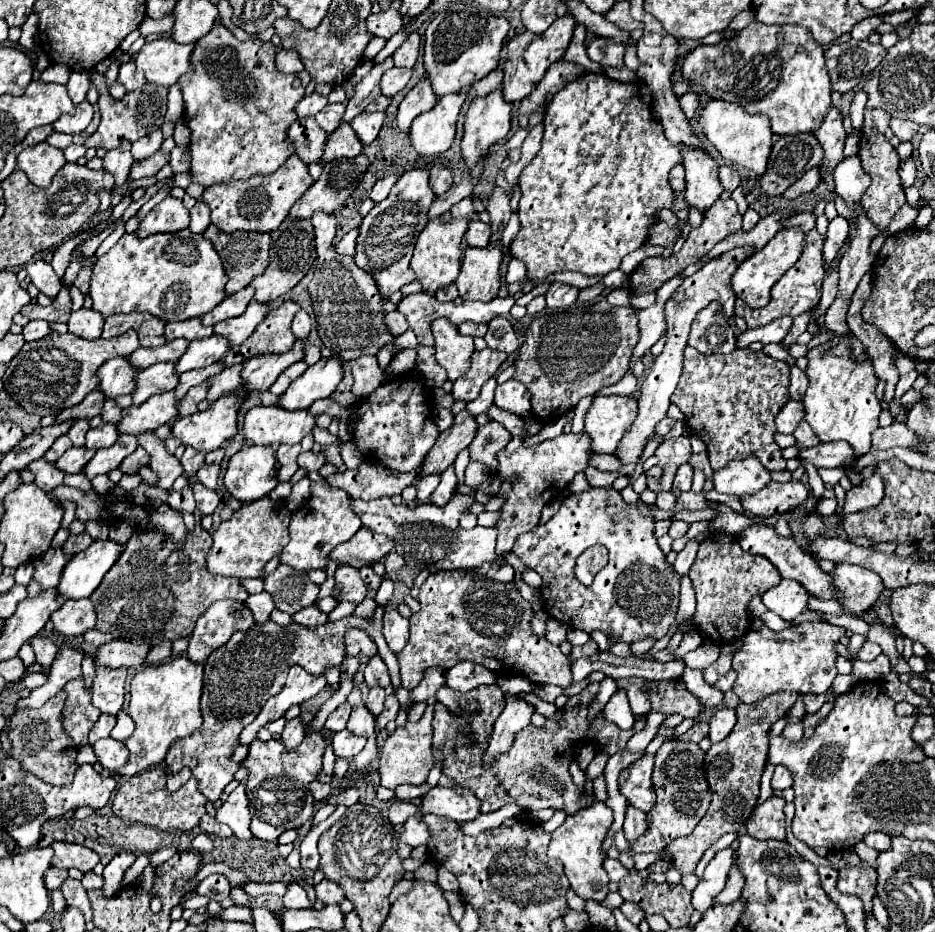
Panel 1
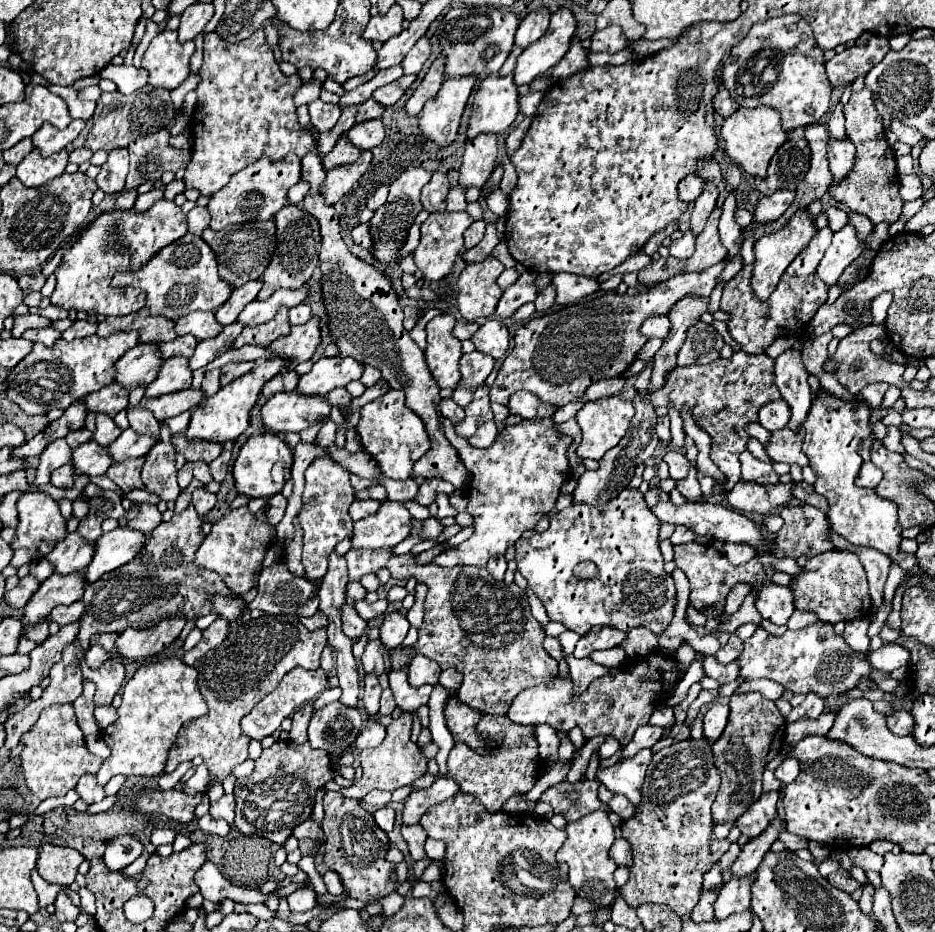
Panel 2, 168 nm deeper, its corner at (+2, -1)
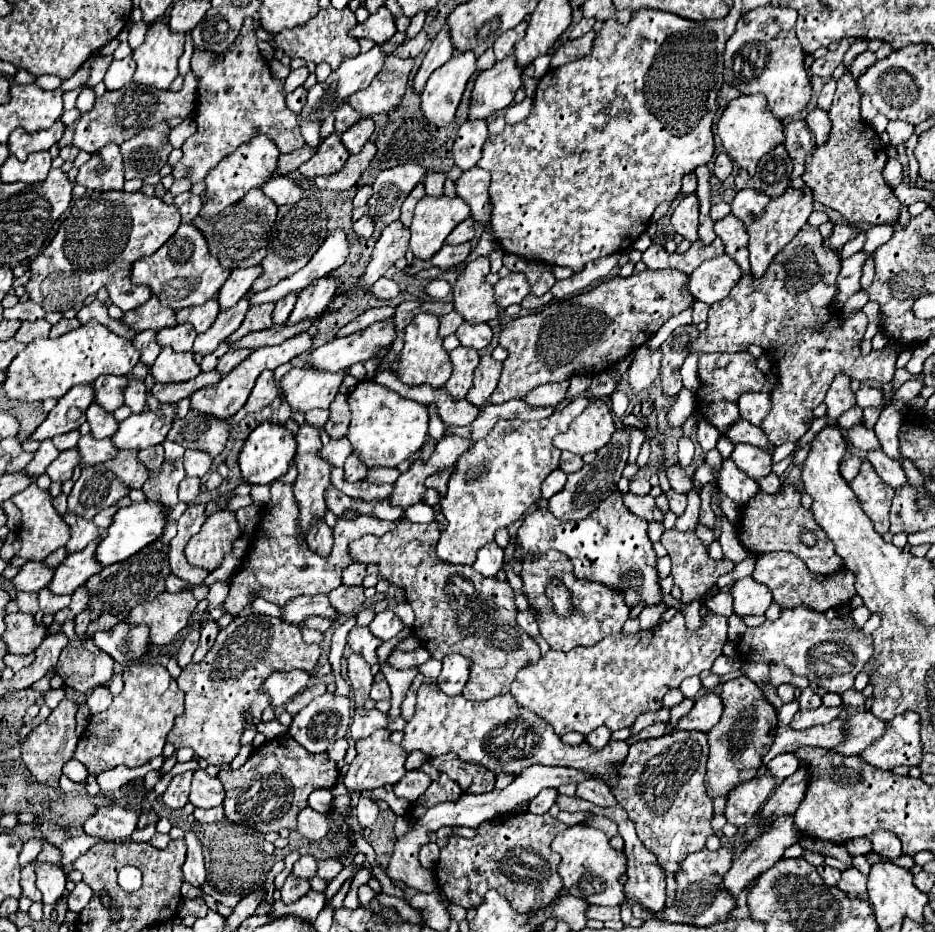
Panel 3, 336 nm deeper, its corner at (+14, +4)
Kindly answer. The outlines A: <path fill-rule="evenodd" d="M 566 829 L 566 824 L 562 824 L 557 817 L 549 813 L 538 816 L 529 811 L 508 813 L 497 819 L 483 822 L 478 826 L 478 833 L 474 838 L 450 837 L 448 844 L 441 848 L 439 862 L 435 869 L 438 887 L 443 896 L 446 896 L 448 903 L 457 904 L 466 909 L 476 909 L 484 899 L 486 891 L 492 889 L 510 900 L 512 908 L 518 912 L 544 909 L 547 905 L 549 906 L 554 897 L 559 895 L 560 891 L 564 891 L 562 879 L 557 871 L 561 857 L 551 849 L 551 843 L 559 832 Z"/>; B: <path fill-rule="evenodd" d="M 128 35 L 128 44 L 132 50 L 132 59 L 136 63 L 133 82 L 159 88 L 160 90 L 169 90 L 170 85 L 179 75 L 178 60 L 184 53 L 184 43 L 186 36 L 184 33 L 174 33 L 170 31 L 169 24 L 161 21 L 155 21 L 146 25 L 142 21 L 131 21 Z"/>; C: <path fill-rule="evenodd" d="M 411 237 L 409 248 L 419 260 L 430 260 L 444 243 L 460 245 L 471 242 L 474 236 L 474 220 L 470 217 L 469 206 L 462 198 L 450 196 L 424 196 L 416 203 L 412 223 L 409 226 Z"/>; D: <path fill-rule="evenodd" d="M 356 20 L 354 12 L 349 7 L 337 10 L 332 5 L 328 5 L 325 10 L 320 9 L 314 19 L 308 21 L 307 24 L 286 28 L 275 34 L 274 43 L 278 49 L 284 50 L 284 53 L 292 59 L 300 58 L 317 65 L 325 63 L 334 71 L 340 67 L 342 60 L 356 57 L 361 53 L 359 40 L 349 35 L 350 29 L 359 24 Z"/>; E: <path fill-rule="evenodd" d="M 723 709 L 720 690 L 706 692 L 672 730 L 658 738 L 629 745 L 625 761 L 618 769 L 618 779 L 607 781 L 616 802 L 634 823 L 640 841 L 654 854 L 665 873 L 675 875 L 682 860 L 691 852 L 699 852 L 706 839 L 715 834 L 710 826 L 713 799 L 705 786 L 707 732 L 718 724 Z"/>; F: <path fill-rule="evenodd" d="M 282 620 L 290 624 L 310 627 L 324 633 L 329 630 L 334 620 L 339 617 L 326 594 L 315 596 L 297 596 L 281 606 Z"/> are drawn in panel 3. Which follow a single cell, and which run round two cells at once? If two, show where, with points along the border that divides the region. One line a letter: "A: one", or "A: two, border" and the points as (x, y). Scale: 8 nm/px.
A: one
B: two, border (148, 25), (141, 44), (132, 51)
C: two, border (469, 217), (464, 219), (445, 238), (445, 242)
D: one
E: two, border (672, 730), (695, 729), (706, 733)
F: two, border (332, 621), (326, 616), (315, 614), (310, 615), (302, 622)

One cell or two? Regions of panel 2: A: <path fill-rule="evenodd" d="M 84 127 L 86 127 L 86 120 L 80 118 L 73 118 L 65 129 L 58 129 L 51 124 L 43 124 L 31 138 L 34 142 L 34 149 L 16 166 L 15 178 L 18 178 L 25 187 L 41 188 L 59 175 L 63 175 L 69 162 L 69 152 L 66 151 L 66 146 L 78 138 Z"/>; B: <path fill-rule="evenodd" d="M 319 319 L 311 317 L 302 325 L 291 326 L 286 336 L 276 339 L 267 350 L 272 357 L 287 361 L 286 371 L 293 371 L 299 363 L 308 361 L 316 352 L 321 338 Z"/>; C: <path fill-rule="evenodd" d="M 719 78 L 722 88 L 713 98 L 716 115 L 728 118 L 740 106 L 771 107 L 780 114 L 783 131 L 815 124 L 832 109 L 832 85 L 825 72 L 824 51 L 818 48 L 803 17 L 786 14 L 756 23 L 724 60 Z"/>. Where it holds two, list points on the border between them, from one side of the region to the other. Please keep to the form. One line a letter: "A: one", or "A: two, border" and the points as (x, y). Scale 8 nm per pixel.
A: two, border (34, 148), (43, 156), (48, 156), (65, 148)
B: one
C: two, border (722, 87), (731, 96), (741, 105)

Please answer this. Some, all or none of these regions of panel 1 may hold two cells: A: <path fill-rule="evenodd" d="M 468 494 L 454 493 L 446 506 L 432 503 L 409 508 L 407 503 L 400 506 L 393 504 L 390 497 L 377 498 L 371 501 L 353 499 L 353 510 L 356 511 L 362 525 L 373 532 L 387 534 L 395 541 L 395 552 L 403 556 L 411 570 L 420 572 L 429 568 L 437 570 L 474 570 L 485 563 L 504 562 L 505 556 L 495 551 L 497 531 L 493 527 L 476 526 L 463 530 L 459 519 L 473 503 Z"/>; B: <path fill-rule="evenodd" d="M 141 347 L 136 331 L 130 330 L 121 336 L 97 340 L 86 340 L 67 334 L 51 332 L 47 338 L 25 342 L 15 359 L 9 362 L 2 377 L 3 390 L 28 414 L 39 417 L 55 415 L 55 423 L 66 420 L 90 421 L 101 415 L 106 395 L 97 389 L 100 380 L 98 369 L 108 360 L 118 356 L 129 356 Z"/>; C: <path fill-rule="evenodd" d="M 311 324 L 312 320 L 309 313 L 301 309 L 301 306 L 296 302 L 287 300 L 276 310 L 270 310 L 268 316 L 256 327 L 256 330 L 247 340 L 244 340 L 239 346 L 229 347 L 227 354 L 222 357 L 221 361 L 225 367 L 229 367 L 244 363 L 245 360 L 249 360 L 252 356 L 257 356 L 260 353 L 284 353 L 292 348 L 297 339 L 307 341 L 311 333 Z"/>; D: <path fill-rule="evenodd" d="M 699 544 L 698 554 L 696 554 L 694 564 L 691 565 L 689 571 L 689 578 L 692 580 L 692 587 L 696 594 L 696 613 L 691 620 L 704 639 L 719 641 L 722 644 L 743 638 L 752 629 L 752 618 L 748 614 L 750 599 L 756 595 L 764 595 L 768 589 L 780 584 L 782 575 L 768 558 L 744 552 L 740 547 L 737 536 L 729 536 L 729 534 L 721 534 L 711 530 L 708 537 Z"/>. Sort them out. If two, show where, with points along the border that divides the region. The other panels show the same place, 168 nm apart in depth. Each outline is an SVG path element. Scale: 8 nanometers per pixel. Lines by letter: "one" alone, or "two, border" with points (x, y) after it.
A: one
B: two, border (96, 389), (94, 388), (78, 403), (66, 407), (56, 416)
C: two, border (300, 308), (293, 316), (290, 324), (291, 332), (297, 338)
D: one

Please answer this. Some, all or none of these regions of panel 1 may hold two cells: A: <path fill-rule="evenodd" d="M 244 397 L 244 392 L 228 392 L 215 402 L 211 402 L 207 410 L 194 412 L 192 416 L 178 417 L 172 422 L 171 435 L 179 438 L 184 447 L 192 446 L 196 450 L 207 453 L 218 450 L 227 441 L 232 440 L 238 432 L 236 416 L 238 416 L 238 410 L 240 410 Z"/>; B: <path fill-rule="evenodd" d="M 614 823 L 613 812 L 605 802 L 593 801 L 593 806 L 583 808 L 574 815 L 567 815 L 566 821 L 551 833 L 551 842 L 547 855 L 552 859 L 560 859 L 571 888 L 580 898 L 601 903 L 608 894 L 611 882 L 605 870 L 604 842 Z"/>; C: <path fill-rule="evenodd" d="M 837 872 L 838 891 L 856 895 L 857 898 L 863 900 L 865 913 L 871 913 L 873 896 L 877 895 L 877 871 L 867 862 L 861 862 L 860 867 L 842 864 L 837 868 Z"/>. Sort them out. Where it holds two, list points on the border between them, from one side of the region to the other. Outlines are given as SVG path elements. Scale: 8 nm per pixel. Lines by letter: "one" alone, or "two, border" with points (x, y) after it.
A: one
B: one
C: one

